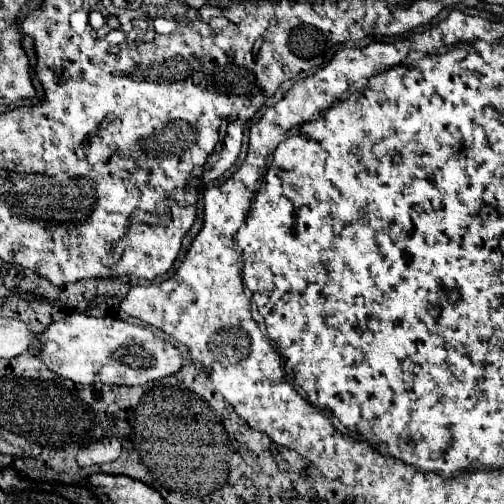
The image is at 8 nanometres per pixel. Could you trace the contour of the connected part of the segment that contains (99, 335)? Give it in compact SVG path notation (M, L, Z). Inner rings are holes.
M71 314L59 322L53 322L41 336L41 360L55 374L73 380L75 384L117 384L117 386L141 386L157 378L173 376L183 366L181 352L153 334L145 326L129 324L119 318L93 318L85 314Z

